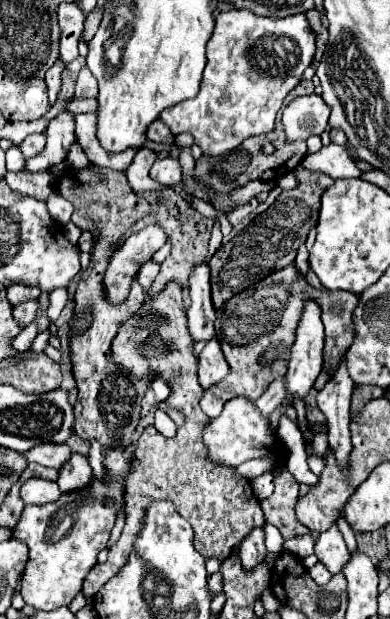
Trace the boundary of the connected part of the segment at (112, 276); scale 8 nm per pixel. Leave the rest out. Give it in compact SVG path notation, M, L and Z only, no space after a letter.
M151 224L131 234L123 242L123 246L113 254L105 272L107 296L113 304L119 304L127 298L131 278L139 272L141 264L147 262L167 240L169 236L165 228L161 228L161 224Z

